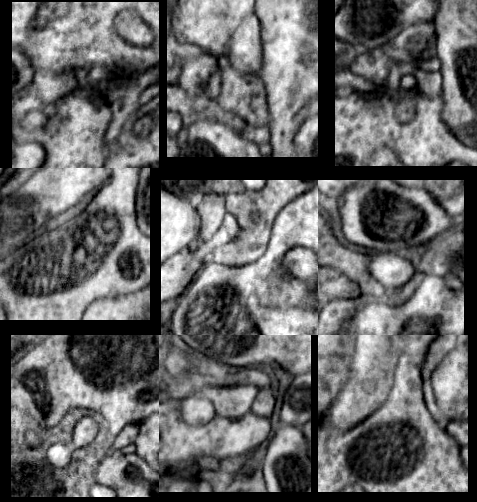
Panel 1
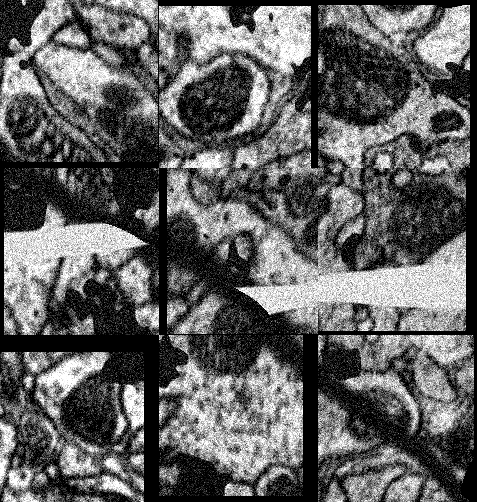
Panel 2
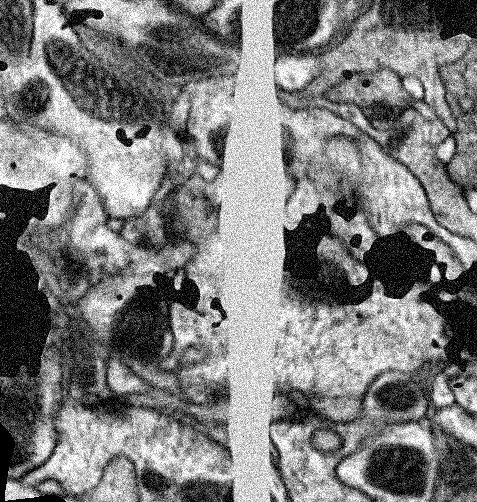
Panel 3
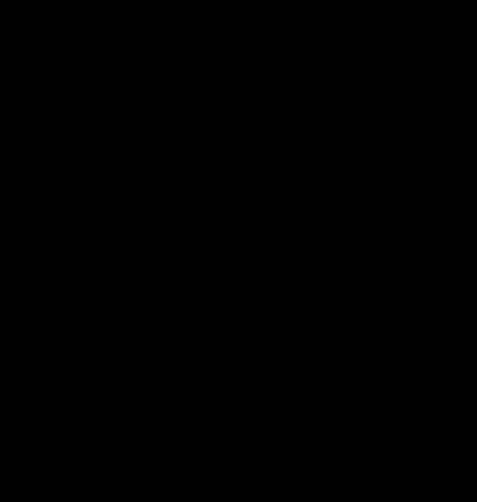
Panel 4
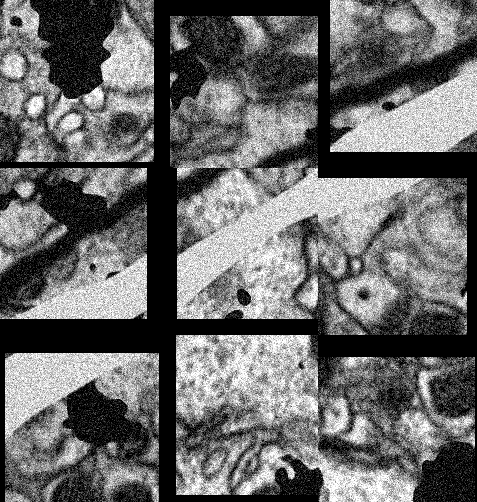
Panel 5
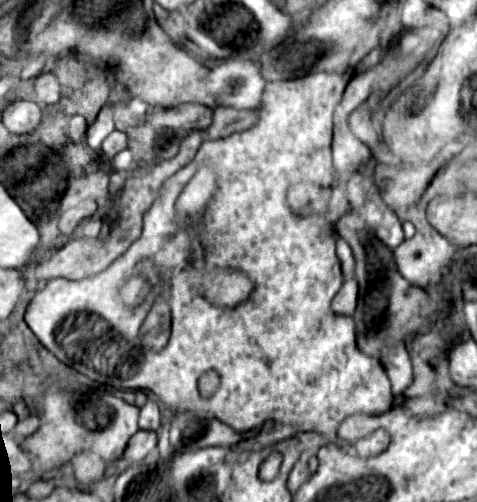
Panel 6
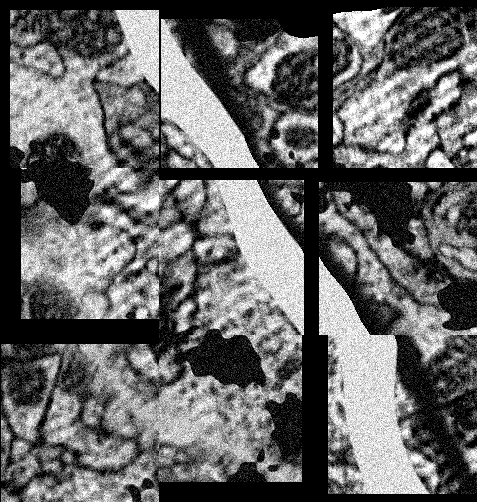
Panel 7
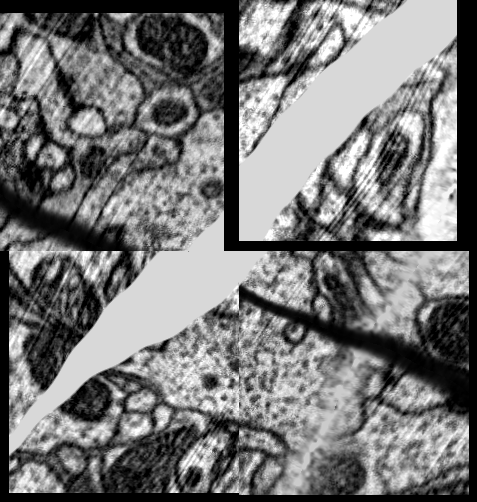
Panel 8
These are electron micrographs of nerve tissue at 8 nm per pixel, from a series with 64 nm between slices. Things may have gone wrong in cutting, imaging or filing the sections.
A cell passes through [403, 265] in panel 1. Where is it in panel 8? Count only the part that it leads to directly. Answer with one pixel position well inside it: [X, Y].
[169, 111]

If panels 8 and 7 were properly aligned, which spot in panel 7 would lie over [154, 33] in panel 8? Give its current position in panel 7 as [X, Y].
[339, 51]

